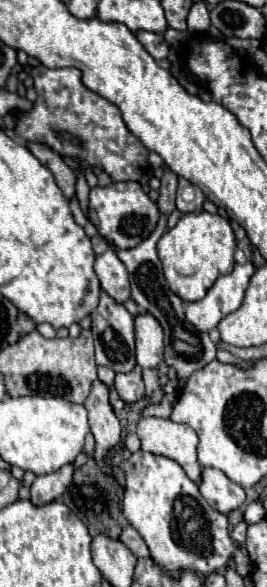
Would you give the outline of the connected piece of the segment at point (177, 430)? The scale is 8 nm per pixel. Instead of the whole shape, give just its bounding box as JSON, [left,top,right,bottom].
[137,417,201,483]

